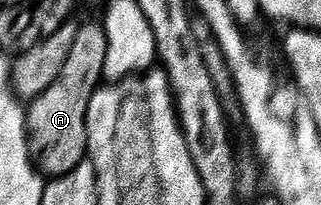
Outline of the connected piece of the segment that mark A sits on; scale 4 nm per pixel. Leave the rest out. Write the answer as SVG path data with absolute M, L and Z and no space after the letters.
M97 22L86 23L74 31L72 49L54 85L29 104L26 130L30 140L30 157L43 176L67 175L87 158L88 129L86 114L94 92L103 82L104 61L108 53L105 29Z

